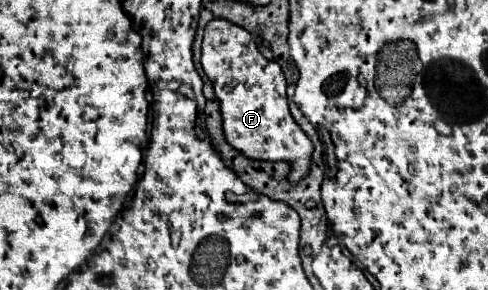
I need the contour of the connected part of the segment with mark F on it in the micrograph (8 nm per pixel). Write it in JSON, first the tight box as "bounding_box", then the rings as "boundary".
{"bounding_box":[201,20,313,182],"boundary":[[[211,20],[207,24],[201,66],[213,82],[215,96],[221,102],[227,142],[253,160],[289,162],[291,182],[301,182],[313,166],[313,144],[289,112],[285,96],[287,82],[281,66],[269,62],[259,52],[257,44],[249,42],[249,32],[245,28],[225,20]]]}

